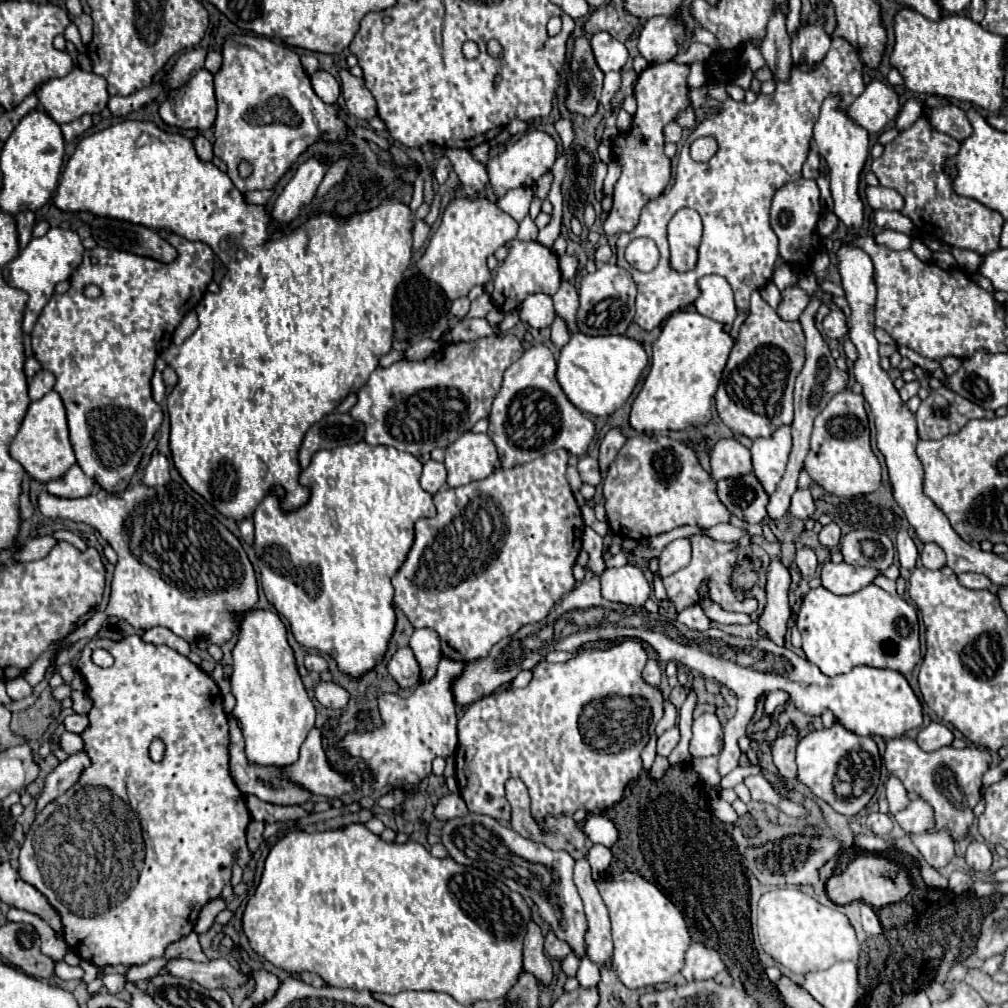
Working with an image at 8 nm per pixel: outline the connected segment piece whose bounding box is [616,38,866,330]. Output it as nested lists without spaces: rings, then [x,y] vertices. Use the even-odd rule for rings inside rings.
[[[834,38],[832,48],[820,66],[808,76],[790,76],[788,84],[776,82],[776,90],[772,94],[758,94],[756,102],[752,104],[728,98],[720,112],[710,114],[690,132],[680,150],[676,178],[670,192],[666,190],[664,196],[648,202],[642,208],[638,226],[630,234],[620,234],[616,242],[618,266],[632,274],[638,288],[634,322],[640,328],[652,330],[654,326],[662,324],[662,320],[666,320],[674,310],[692,304],[692,288],[706,274],[720,274],[726,278],[736,292],[736,308],[748,310],[750,294],[764,288],[772,280],[772,272],[778,260],[778,238],[768,222],[774,192],[786,182],[800,178],[802,166],[810,152],[812,126],[818,120],[820,104],[830,94],[836,94],[840,108],[848,108],[848,104],[852,104],[852,100],[856,100],[864,88],[866,84],[862,78],[862,64],[854,48],[844,38]],[[710,134],[716,136],[720,146],[716,156],[710,162],[694,162],[690,158],[690,144],[696,138]],[[680,208],[694,208],[704,222],[698,264],[688,272],[676,272],[670,266],[666,238],[666,226]],[[634,238],[652,238],[660,250],[658,266],[648,274],[636,272],[636,268],[632,268],[624,258],[624,248]]]

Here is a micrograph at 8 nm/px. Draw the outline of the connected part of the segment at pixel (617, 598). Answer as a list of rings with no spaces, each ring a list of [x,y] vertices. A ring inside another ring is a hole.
[[[626,564],[622,568],[606,568],[602,574],[602,596],[610,602],[644,606],[650,594],[652,588],[642,568],[636,564]]]

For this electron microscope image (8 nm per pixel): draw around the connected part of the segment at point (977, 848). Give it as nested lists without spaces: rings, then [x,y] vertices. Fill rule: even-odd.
[[[972,840],[968,850],[966,850],[966,864],[974,872],[988,872],[992,866],[992,852],[984,842]]]

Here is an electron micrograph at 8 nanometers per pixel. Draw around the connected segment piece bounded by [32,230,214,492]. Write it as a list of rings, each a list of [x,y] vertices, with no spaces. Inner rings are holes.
[[[158,230],[158,234],[178,250],[178,258],[172,260],[172,264],[160,264],[146,256],[132,256],[130,252],[120,250],[112,252],[100,246],[86,250],[80,268],[76,268],[70,278],[70,290],[54,294],[52,300],[48,300],[32,330],[32,350],[36,360],[42,370],[50,370],[56,376],[54,390],[60,394],[66,408],[70,442],[78,466],[108,492],[122,492],[130,484],[144,450],[160,428],[162,408],[154,402],[150,386],[154,362],[158,354],[170,346],[172,332],[182,316],[202,300],[214,272],[214,252],[208,244],[190,242],[166,230]],[[92,256],[98,258],[96,264],[90,262]],[[90,284],[102,288],[102,296],[86,298],[82,292]]]

